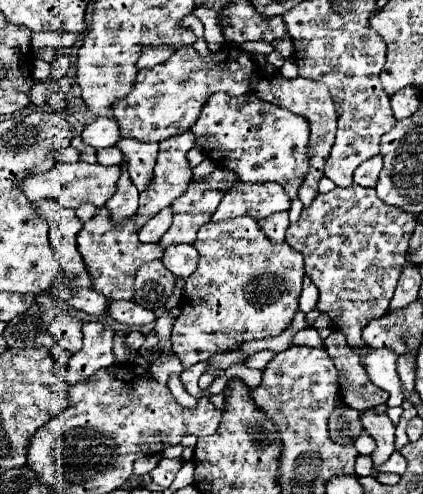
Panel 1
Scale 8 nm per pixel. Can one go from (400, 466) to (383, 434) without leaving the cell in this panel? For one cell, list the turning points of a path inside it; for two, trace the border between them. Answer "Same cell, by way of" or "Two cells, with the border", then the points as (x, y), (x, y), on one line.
Two cells, with the border (379, 471), (379, 467), (382, 464), (384, 464), (384, 462), (386, 462), (386, 460), (388, 460), (388, 458), (390, 458), (390, 456), (395, 451)

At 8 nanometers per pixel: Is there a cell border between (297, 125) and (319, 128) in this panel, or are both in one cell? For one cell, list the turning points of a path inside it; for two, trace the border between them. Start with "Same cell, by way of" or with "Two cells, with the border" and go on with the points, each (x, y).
Two cells, with the border (254, 93), (262, 100), (282, 108), (288, 108), (294, 114), (305, 116), (310, 121), (310, 169), (304, 178), (304, 183), (298, 190), (298, 197)

